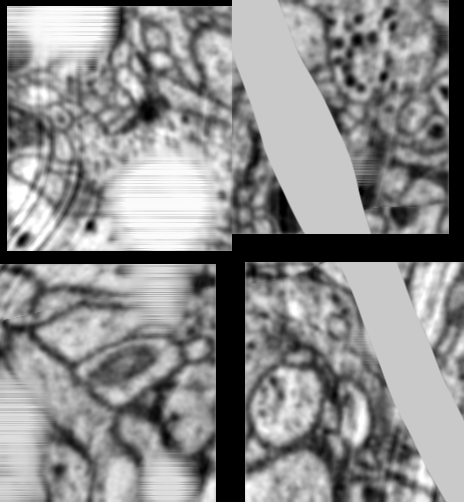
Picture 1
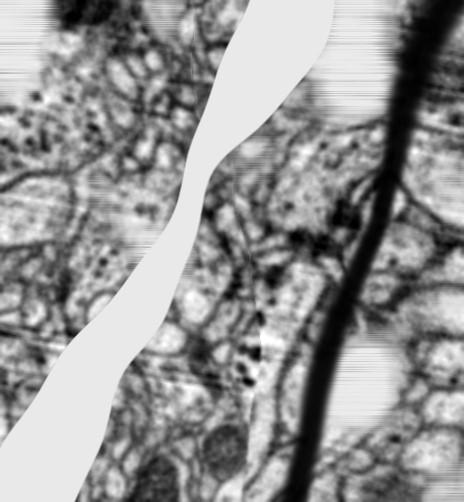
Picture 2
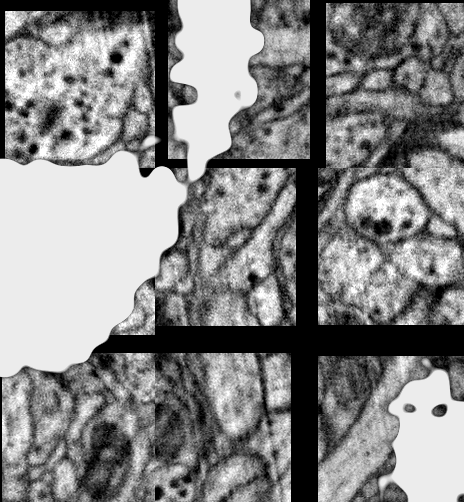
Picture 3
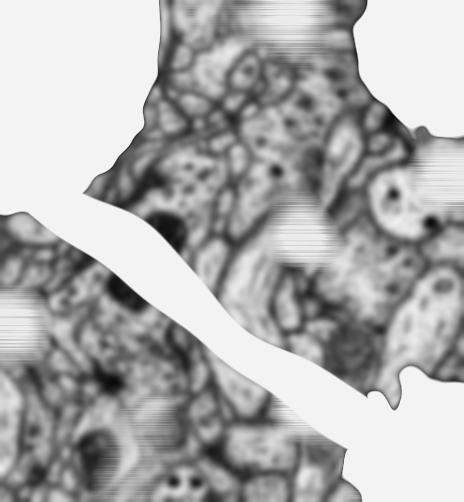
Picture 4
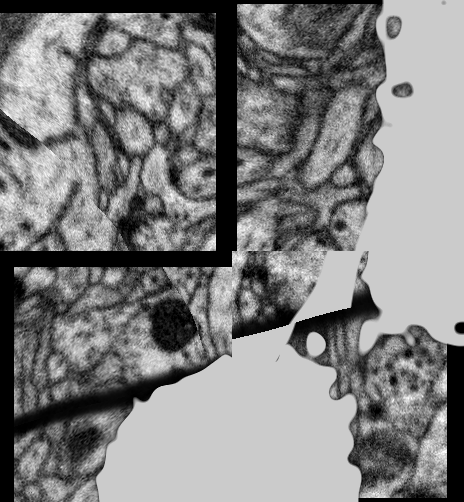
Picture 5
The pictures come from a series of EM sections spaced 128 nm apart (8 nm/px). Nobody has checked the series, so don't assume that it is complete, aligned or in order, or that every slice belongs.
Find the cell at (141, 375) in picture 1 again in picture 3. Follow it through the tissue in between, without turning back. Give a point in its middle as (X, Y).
(351, 370)

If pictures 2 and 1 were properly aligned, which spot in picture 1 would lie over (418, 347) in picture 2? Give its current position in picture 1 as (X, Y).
(87, 448)

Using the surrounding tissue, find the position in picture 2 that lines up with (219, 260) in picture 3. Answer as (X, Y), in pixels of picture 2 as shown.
(279, 272)

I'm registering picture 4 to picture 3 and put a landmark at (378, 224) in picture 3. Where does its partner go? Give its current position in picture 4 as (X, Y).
(397, 214)

